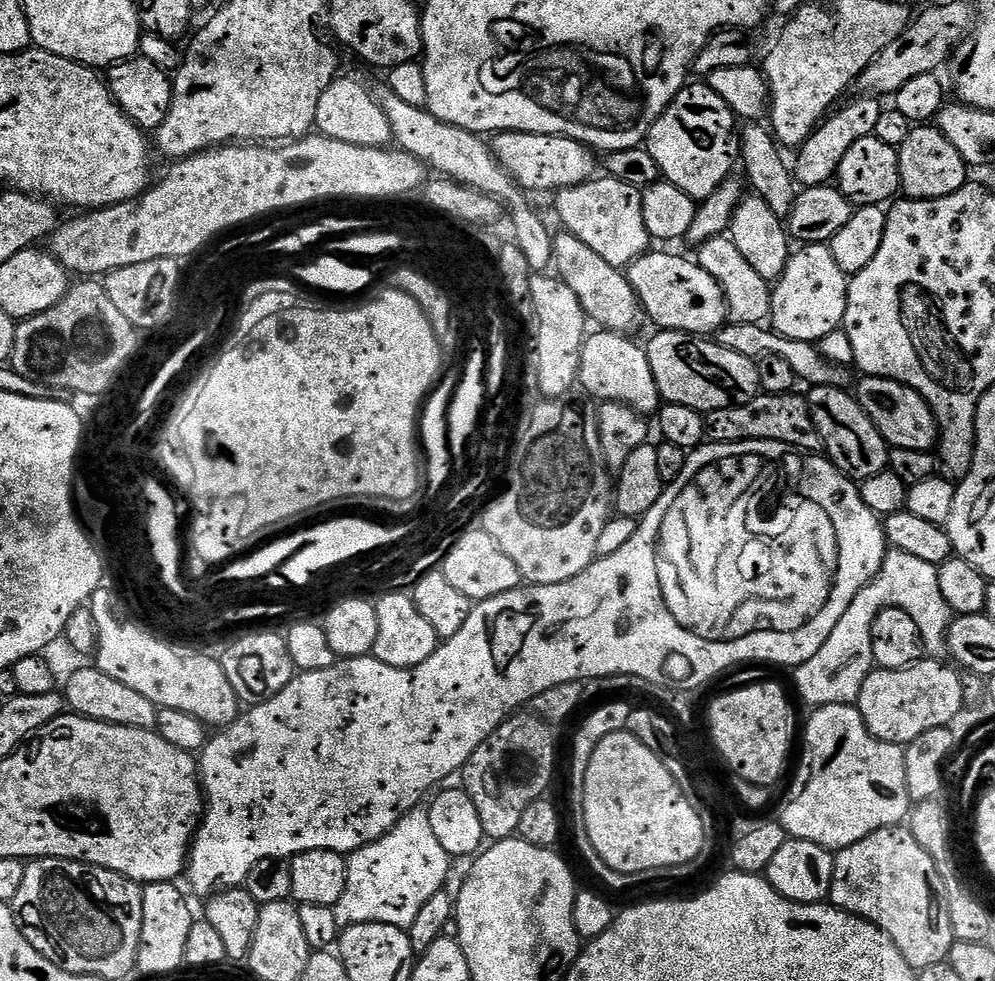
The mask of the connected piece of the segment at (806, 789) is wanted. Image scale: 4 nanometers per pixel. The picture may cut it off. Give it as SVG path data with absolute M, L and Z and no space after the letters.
M826 704L816 712L802 728L804 753L796 768L796 777L788 788L788 797L780 808L778 823L791 839L814 842L829 850L839 850L862 842L880 828L895 829L909 819L910 797L906 786L906 762L904 748L898 744L887 744L877 740L864 725L859 707L847 704Z

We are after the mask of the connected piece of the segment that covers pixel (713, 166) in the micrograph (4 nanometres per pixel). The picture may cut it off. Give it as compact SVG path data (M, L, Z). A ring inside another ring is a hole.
M689 83L680 89L680 92L668 104L668 109L654 122L646 137L646 147L650 158L654 158L656 171L673 184L677 193L683 194L689 200L708 200L720 188L720 183L732 172L732 167L737 166L738 157L741 155L741 141L736 130L737 117L729 108L726 101L708 87L707 83Z

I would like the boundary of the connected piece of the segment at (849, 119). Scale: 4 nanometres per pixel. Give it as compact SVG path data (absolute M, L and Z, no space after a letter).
M860 98L857 104L848 104L841 112L833 111L808 137L808 141L800 145L794 166L794 180L804 188L819 188L833 179L842 162L846 158L846 150L854 146L862 138L873 135L877 131L876 123L880 120L881 101L876 98Z

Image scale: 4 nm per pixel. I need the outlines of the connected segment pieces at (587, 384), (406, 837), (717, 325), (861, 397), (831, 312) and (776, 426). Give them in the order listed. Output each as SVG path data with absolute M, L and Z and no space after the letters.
M596 330L585 339L580 347L580 370L578 373L579 387L584 387L596 400L605 400L608 406L623 406L640 418L655 417L662 407L660 391L654 382L654 374L650 370L650 358L643 347L640 348L632 340L627 340L616 330Z
M401 815L400 821L382 838L357 852L347 853L346 886L340 901L334 905L337 925L389 924L411 929L419 911L445 887L450 858L438 838L434 838L434 830L430 830L423 819L412 818Z
M649 250L628 265L626 275L640 299L643 315L666 332L682 332L692 338L708 338L729 323L728 300L710 273L695 259Z
M864 376L854 389L856 401L874 422L882 438L893 449L909 454L928 454L937 447L942 432L931 405L923 400L914 389L896 380Z
M809 244L803 249L804 256L793 255L789 259L784 273L779 276L778 286L771 293L771 327L788 340L806 340L822 342L829 334L837 331L844 323L844 311L848 301L849 277L838 267L832 257L828 244Z
M761 394L742 406L707 413L704 431L713 444L737 444L739 440L777 440L796 450L821 447L822 441L812 424L812 414L803 395L785 394L773 396Z

